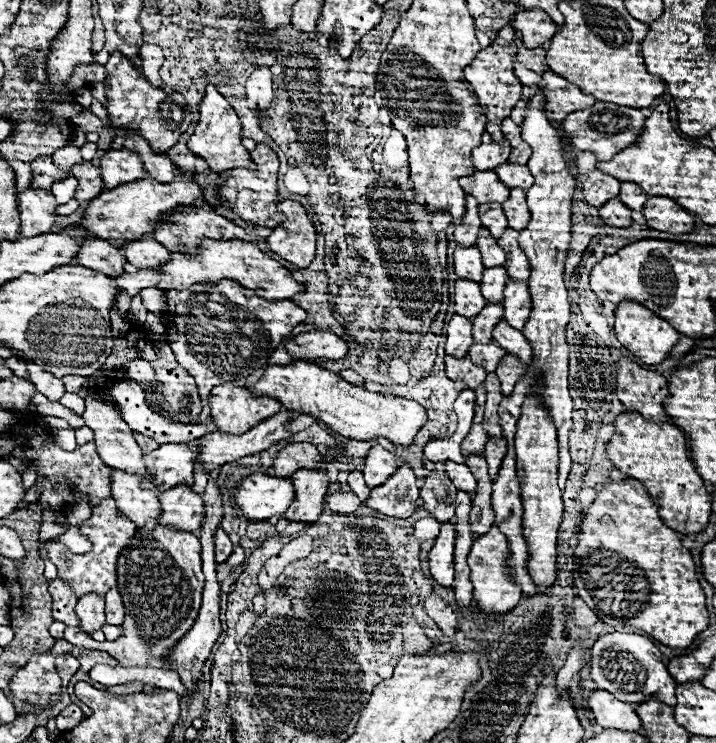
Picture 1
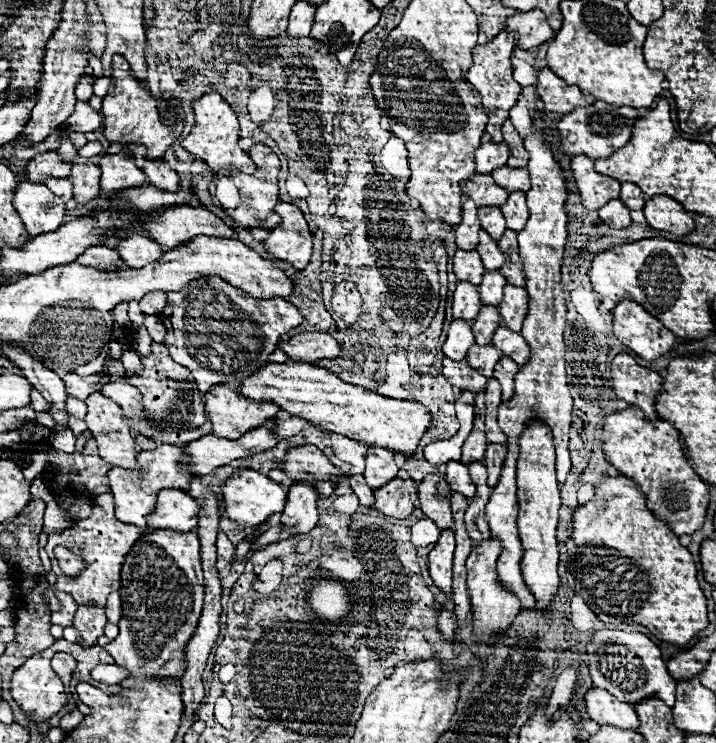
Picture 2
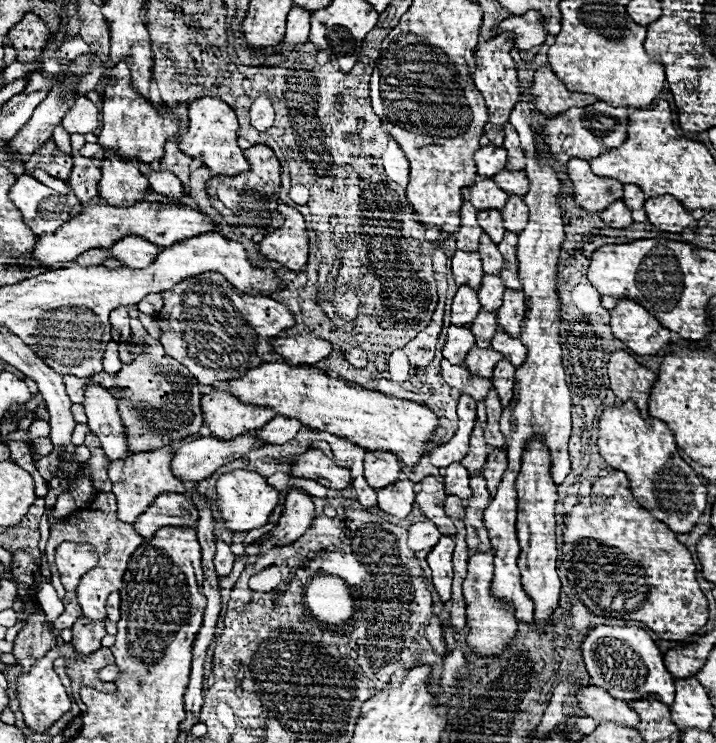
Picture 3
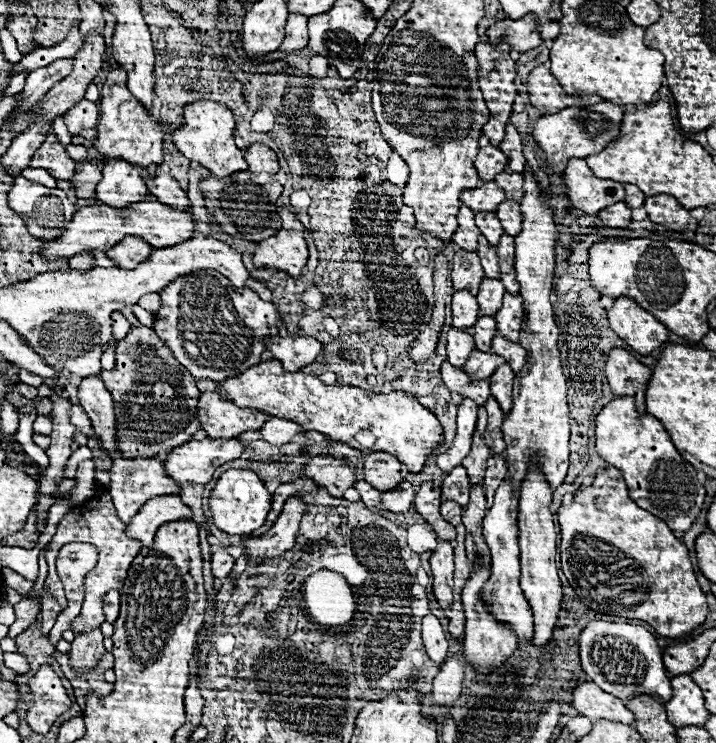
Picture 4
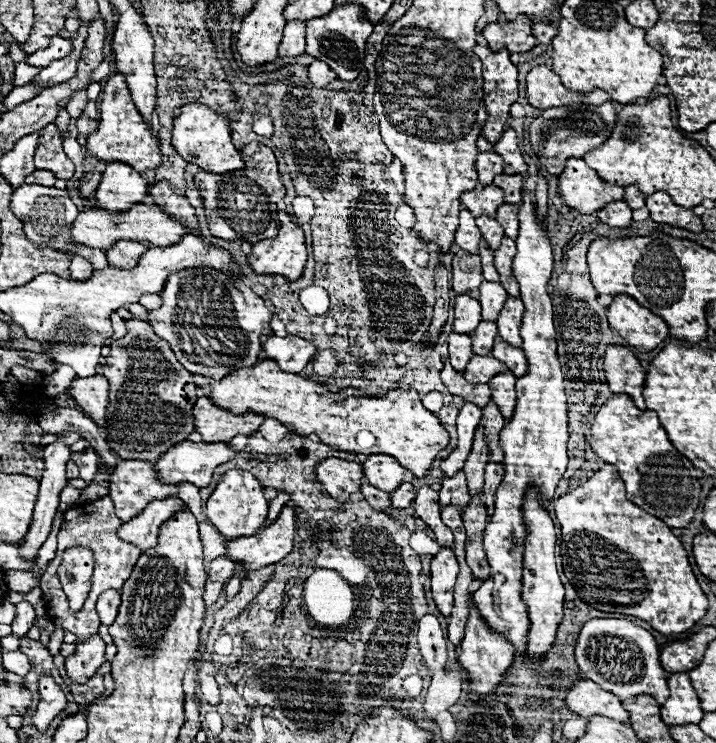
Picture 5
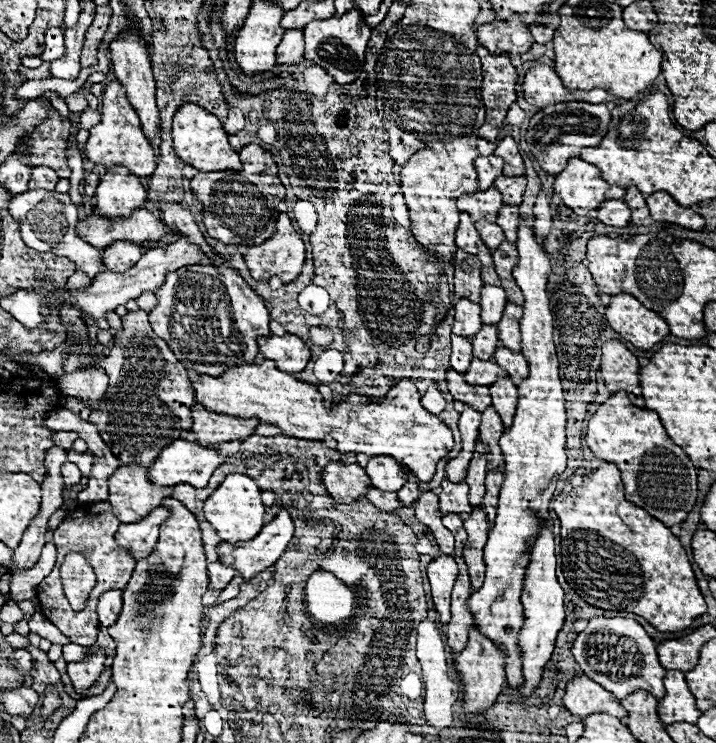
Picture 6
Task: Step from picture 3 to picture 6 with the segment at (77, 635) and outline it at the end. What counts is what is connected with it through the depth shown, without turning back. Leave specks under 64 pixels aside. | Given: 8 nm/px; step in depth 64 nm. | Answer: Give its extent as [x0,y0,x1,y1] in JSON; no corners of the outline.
[68,652,104,698]

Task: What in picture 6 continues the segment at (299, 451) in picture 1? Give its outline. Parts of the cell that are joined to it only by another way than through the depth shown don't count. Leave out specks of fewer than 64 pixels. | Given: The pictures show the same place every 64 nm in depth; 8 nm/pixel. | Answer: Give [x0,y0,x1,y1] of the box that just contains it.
[322,462,370,502]

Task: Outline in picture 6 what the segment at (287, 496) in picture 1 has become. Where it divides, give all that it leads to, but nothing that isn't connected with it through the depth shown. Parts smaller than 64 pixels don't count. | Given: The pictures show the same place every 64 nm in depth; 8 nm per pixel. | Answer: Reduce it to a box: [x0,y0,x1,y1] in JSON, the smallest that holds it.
[204,474,264,542]

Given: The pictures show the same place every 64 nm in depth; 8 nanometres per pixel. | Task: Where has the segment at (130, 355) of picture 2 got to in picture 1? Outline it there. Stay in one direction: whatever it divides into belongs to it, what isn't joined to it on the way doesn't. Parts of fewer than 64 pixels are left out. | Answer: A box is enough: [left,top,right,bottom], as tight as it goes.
[126,358,154,386]

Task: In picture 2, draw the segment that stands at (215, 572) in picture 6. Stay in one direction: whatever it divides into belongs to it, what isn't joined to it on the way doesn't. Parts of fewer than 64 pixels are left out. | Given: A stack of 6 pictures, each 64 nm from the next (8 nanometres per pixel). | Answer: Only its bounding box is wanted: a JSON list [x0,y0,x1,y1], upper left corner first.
[216,532,234,570]

